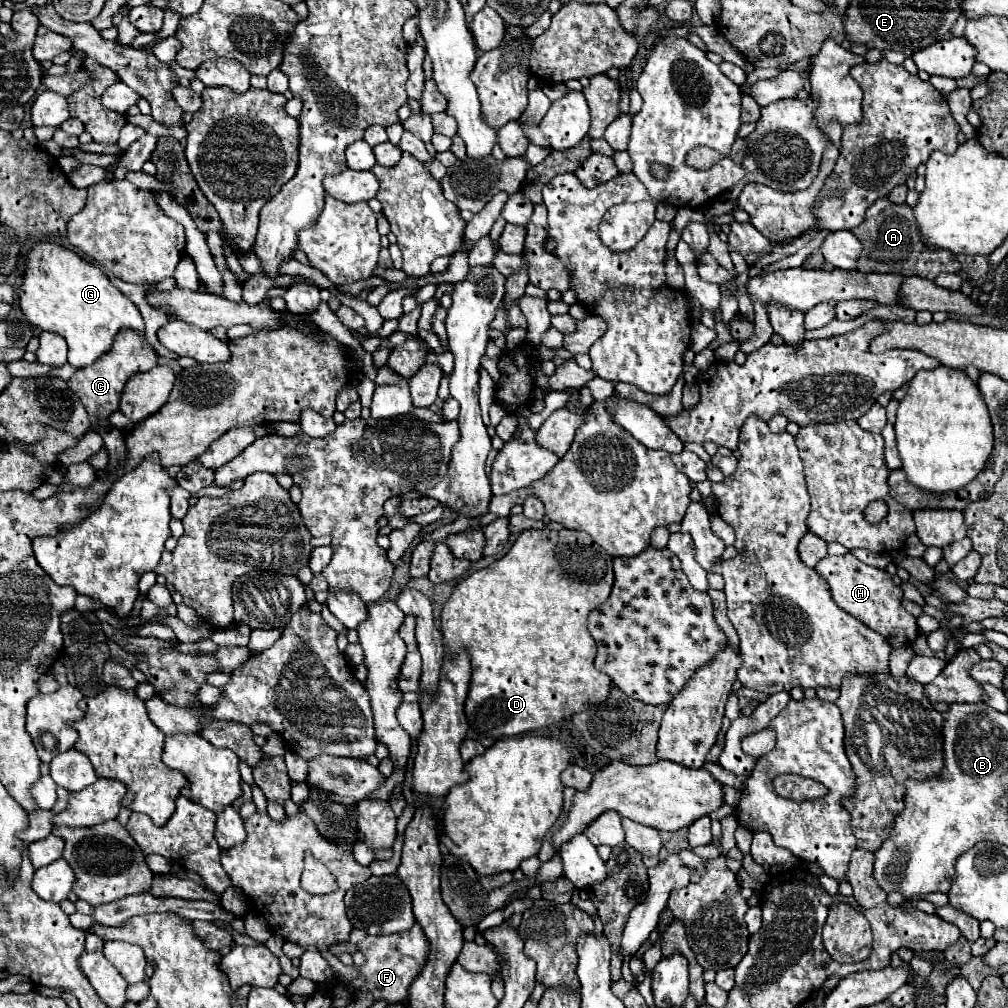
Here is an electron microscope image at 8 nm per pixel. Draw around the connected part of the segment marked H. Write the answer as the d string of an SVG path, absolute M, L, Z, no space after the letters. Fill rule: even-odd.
M809 532L799 542L799 556L811 568L817 566L817 562L821 560L815 570L829 582L833 600L845 612L849 612L855 618L859 618L865 626L869 626L871 630L883 634L893 648L909 646L915 640L915 636L917 636L917 622L901 606L903 592L901 592L899 586L893 584L891 576L885 570L877 570L873 566L857 562L857 558L853 558L851 552L847 552L843 556L827 556L827 544L821 542L821 538L817 538L815 534L809 534Z

